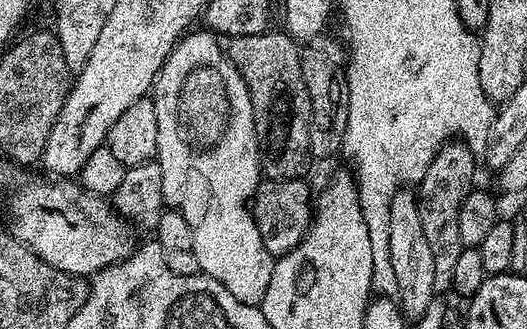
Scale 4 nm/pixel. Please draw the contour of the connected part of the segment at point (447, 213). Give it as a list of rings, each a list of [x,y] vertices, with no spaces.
[[[463,141],[447,142],[431,161],[418,184],[418,221],[422,221],[422,233],[426,233],[426,241],[430,245],[430,254],[434,260],[434,285],[440,293],[451,288],[454,265],[465,248],[462,236],[458,233],[458,213],[460,202],[473,190],[476,161],[478,163],[477,156]]]

